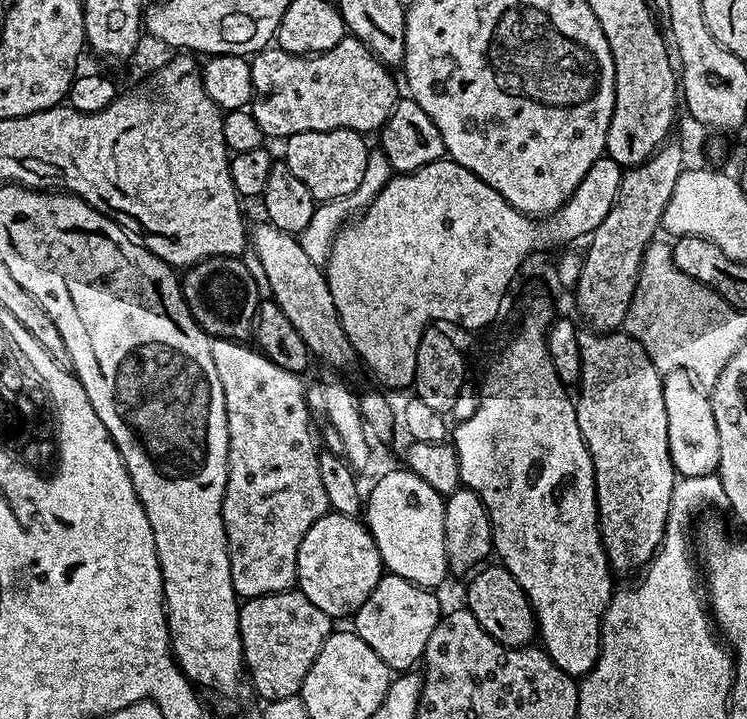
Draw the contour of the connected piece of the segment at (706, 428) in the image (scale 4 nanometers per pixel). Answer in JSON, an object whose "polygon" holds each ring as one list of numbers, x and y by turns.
{"polygon":[[672,370,663,377,667,444,677,475,682,478,713,475,720,467,721,443,709,393,699,386,688,371]]}

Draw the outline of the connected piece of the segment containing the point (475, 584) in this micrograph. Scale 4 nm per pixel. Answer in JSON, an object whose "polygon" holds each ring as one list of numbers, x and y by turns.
{"polygon":[[492,563,471,573,473,576,468,584,466,607,498,643,505,644,507,648,531,645,537,639,538,625,528,595,522,590,522,586,518,586,518,582,509,574,507,568,499,563]]}

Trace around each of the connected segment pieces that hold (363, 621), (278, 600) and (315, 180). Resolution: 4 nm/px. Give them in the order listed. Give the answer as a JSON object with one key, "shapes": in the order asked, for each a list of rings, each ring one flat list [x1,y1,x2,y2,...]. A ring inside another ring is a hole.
{"shapes":[[[381,575,378,586,354,613,354,631,386,666,393,670,412,670,423,661,426,642,434,634,442,615,437,593,423,588,401,576],[400,668,400,669,399,669]],[[298,590,286,592,271,592,265,596,254,596,245,599,239,605,240,610,240,641,244,651,244,666,246,676,252,679,252,688,264,699,264,702,299,696,300,687,314,666,314,658,322,650,326,638,334,631,333,617,327,616,310,598,303,596]],[[339,128,323,132,322,130,306,130,302,134,294,134,283,141,284,156,282,163,290,166,294,173,310,190,313,200,317,202,340,202,353,192,359,193,362,174,366,174,366,158,370,147,369,141,354,130]]]}

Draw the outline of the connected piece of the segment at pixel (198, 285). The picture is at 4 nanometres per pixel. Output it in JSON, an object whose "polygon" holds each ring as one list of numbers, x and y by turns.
{"polygon":[[212,256,210,259,202,260,191,265,182,278,181,288,184,294,184,301,187,302,191,316,195,318,199,326,209,337,215,339,231,339,245,341,251,337,255,329,255,321,258,315,262,299,259,296,256,282,252,278,246,263,243,259,233,256]]}

